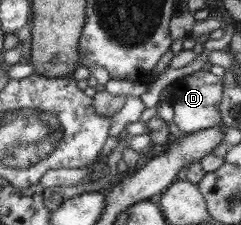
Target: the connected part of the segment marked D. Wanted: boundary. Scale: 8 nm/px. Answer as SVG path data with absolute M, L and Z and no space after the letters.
M201 70L189 76L174 80L169 93L169 104L173 109L173 122L185 135L197 130L210 129L220 125L218 104L222 98L221 77L213 74L203 74Z

